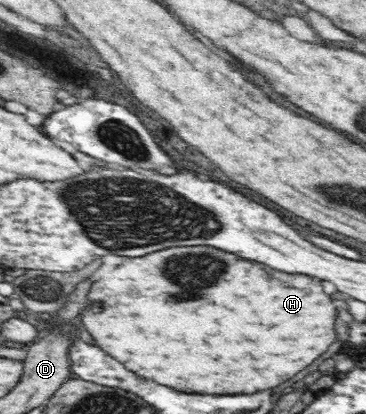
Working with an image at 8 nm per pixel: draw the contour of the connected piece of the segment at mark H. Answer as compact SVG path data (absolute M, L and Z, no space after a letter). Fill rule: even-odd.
M174 246L170 250L158 250L157 253L144 256L127 256L126 260L113 270L92 272L91 282L92 287L80 318L82 325L94 338L96 346L111 358L116 358L116 361L128 370L136 372L138 376L144 376L148 380L154 380L158 384L188 394L254 394L258 390L274 388L290 380L306 366L310 366L336 340L336 332L334 332L336 308L332 298L322 292L322 284L318 278L284 278L284 274L266 270L266 266L258 266L258 262L242 262L242 258L234 258L234 254L222 254L222 250L206 250L206 246L188 246L188 248Z

